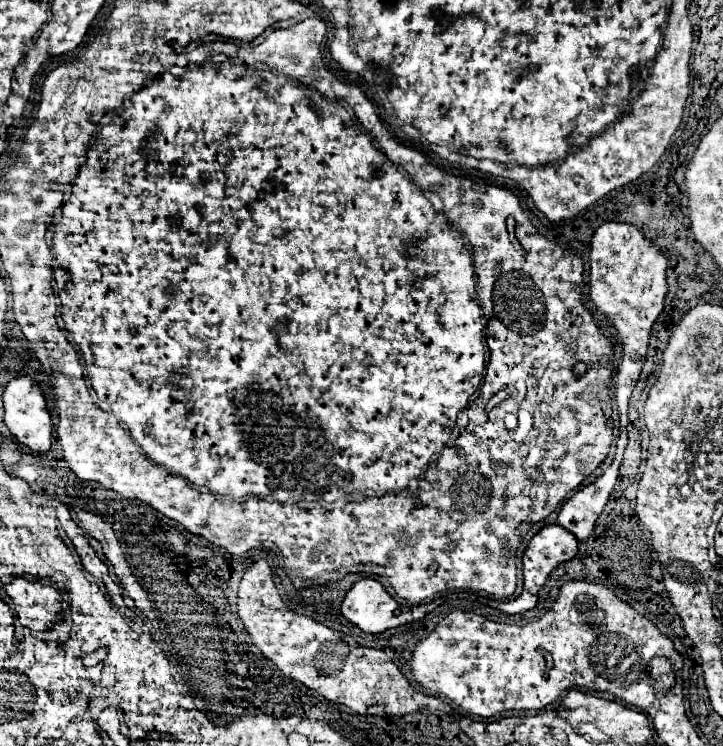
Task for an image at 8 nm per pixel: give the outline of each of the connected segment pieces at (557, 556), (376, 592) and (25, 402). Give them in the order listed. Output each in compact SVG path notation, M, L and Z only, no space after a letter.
M558 524L544 526L528 548L528 610L538 602L538 590L544 586L550 572L564 560L572 560L578 552L578 540Z
M372 578L354 582L344 594L340 610L344 618L368 634L378 634L410 620L410 608L396 602L384 586Z
M32 376L12 378L4 388L4 422L10 432L34 452L48 452L52 444L52 414L48 410L48 400L42 386L32 380Z

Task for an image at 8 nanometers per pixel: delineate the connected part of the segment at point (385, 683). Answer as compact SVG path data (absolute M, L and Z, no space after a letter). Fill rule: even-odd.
M258 560L252 564L252 568L246 572L246 576L240 582L238 588L238 614L244 623L245 629L252 636L252 644L260 648L262 656L272 660L276 668L284 672L284 676L290 676L308 688L316 690L330 702L344 704L347 706L346 712L360 712L365 716L398 716L402 712L412 712L414 710L415 688L406 680L406 676L398 670L398 666L382 652L376 648L366 648L366 646L354 646L354 639L349 637L351 647L348 642L342 640L342 634L308 618L300 616L292 610L286 608L282 598L278 596L278 590L272 580L272 570L266 560Z

